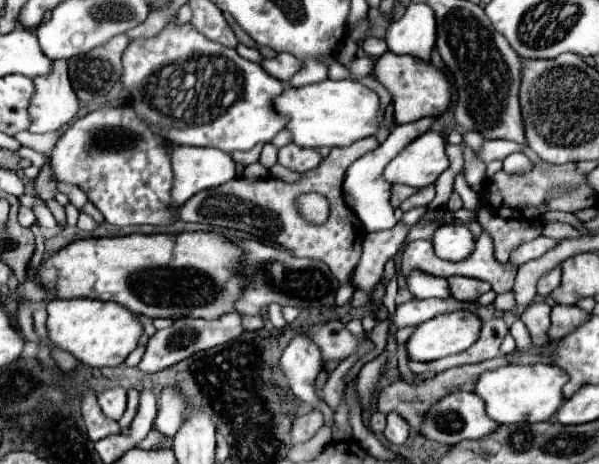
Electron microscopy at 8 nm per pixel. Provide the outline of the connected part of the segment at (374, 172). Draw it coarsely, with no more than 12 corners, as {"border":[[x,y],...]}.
{"border":[[434,118],[398,124],[380,148],[344,176],[354,212],[368,232],[394,228],[392,156],[422,136]]}

